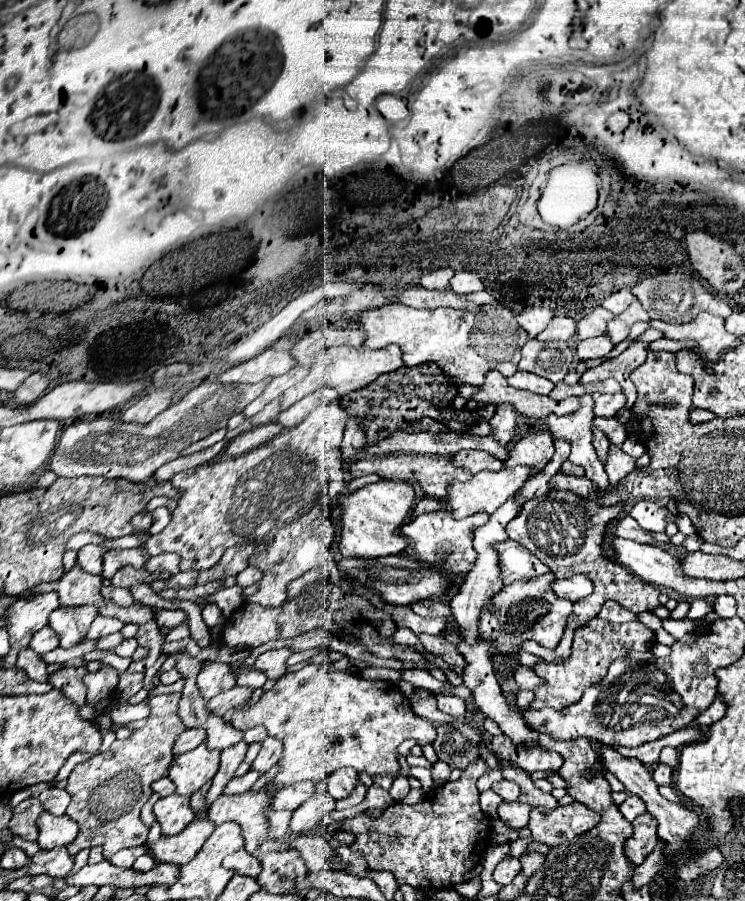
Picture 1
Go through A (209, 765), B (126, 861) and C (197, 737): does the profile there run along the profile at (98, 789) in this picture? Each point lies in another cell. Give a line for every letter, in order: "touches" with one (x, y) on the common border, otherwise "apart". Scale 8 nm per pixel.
A: touches (169, 766)
B: touches (125, 847)
C: touches (173, 742)

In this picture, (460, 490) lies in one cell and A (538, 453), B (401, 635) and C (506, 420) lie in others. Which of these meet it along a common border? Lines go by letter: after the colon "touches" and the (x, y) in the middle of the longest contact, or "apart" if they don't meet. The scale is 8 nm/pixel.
A: touches (520, 465)
B: apart
C: apart

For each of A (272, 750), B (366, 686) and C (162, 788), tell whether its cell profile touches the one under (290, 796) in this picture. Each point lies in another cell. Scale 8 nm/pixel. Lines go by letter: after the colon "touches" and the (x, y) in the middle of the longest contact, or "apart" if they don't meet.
A: apart
B: touches (299, 782)
C: apart

